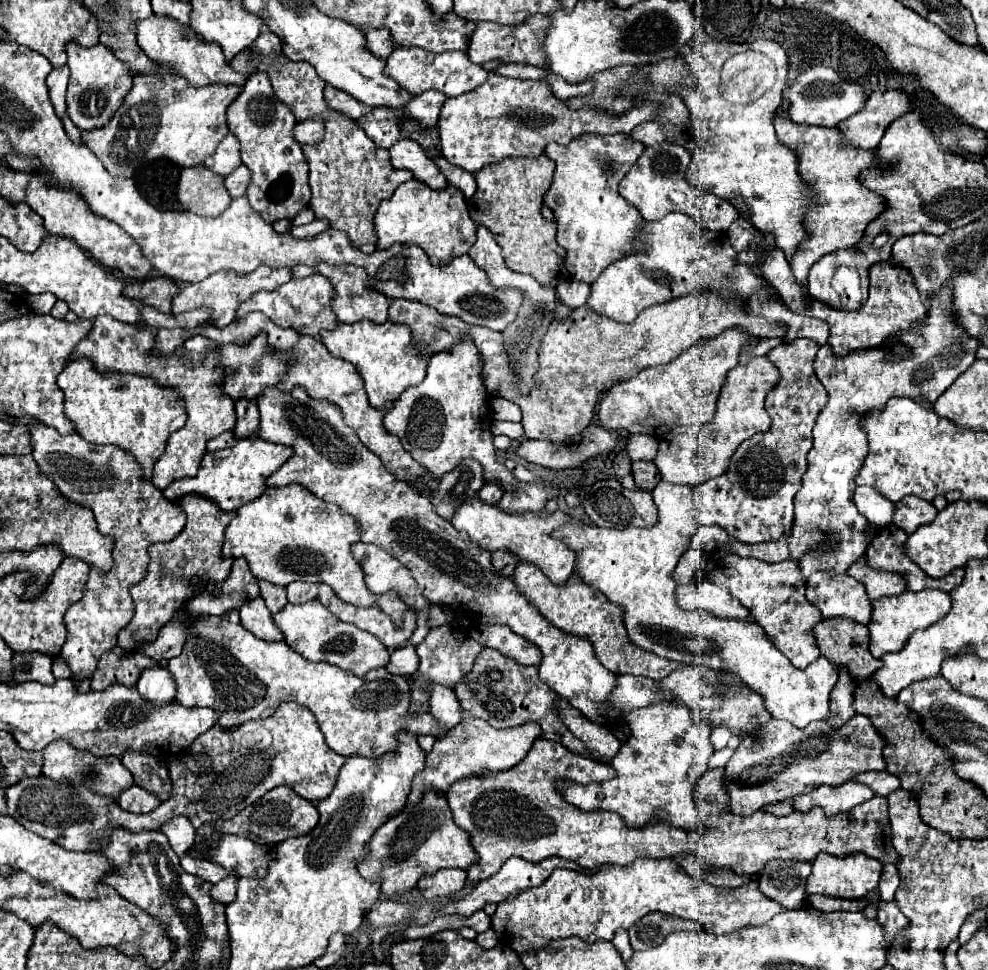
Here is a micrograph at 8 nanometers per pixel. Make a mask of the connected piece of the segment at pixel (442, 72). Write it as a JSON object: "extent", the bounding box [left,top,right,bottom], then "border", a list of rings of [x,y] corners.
{"extent":[384,46,488,96],"border":[[[414,46],[396,48],[386,62],[384,74],[388,78],[392,78],[394,82],[398,82],[400,88],[404,88],[406,92],[410,92],[414,96],[422,94],[426,90],[438,90],[446,96],[460,96],[460,94],[466,94],[466,92],[478,88],[488,78],[488,72],[482,66],[472,64],[468,60],[468,54],[462,50],[450,50],[450,52],[436,54],[436,52],[428,52],[424,48],[414,48]]]}

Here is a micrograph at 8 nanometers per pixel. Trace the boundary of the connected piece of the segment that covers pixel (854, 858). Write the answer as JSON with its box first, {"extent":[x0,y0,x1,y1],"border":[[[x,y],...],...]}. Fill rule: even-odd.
{"extent":[806,852,882,900],"border":[[[822,852],[814,860],[812,874],[808,876],[808,882],[806,882],[806,892],[826,894],[834,898],[850,898],[850,900],[862,898],[864,894],[868,894],[878,886],[880,872],[882,872],[882,864],[878,860],[868,858],[864,852],[850,852],[848,856],[828,856],[826,852]]]}

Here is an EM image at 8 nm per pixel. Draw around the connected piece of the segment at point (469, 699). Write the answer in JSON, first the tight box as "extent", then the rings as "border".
{"extent":[454,648,592,756],"border":[[[482,648],[480,656],[474,660],[472,672],[468,672],[468,676],[464,676],[464,680],[454,686],[454,692],[462,710],[466,710],[468,716],[482,718],[494,728],[514,728],[528,722],[536,722],[542,728],[540,738],[560,742],[574,754],[592,756],[584,742],[576,740],[576,736],[572,736],[572,732],[560,720],[558,710],[554,708],[558,694],[552,692],[552,688],[548,688],[548,684],[538,678],[536,666],[522,666],[516,660],[500,654],[500,650]]]}

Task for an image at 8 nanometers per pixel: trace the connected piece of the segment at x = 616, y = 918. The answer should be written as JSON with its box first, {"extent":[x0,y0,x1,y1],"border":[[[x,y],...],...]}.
{"extent":[492,858,782,954],"border":[[[638,858],[632,864],[626,866],[600,866],[598,872],[594,874],[582,874],[576,870],[568,868],[556,868],[552,876],[530,890],[522,890],[516,896],[508,896],[508,900],[498,904],[496,914],[492,916],[492,928],[496,930],[500,942],[508,948],[514,948],[518,954],[542,948],[550,940],[560,940],[560,938],[570,938],[578,936],[586,942],[596,942],[598,938],[602,940],[612,940],[614,932],[618,928],[630,928],[634,926],[642,916],[648,912],[664,912],[680,918],[692,918],[704,926],[704,930],[714,932],[714,934],[730,934],[736,932],[748,924],[766,924],[782,912],[782,906],[778,902],[768,900],[760,890],[758,882],[750,880],[742,888],[716,888],[704,880],[698,880],[680,868],[672,860],[652,860],[652,858]]]}

